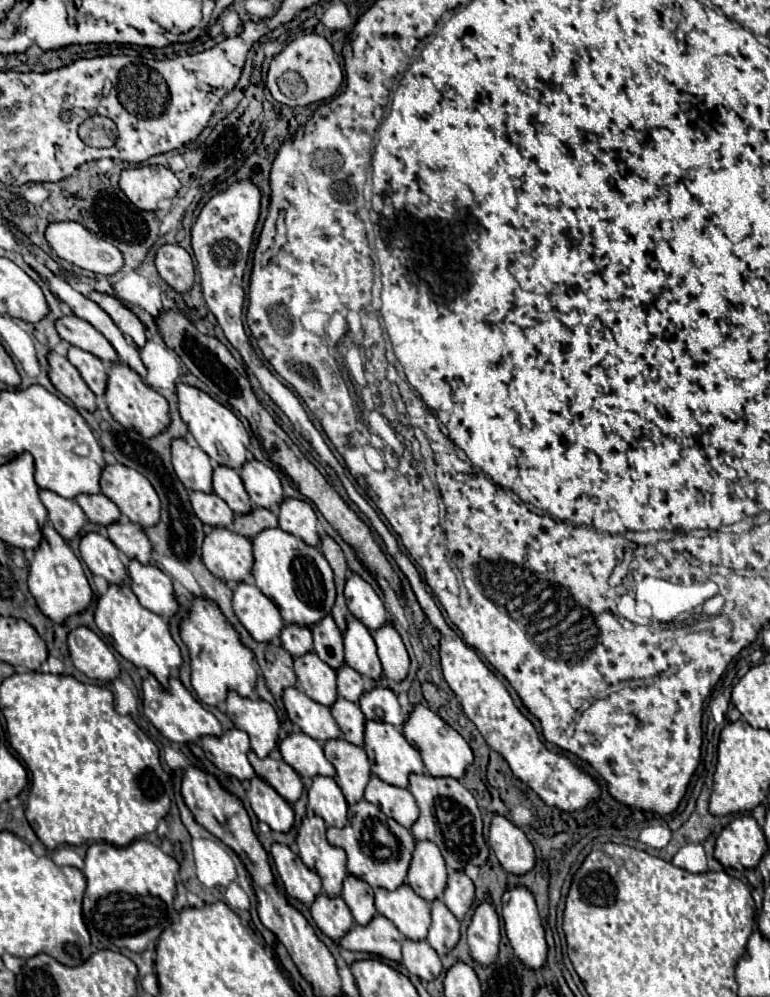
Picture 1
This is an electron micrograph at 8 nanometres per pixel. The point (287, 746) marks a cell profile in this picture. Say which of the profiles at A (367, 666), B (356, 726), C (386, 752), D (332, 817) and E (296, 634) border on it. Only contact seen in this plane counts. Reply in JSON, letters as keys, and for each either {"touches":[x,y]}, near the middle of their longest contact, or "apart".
{"A":"apart","B":"apart","C":"apart","D":{"touches":[322,775]},"E":"apart"}

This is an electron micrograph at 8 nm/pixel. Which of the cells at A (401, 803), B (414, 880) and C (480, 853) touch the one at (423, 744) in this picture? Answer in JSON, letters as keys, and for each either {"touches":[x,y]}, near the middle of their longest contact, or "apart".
{"A":"apart","B":"apart","C":{"touches":[442,776]}}

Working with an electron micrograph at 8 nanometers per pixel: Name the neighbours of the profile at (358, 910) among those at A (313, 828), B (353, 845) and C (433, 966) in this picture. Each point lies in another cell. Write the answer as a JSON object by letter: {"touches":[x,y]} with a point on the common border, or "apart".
{"A":{"touches":[342,883]},"B":{"touches":[361,879]},"C":"apart"}

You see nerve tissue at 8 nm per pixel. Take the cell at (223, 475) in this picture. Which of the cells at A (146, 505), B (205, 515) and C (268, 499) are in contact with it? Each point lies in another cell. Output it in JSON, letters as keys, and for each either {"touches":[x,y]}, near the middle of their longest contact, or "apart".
{"A":"apart","B":{"touches":[224,501]},"C":{"touches":[244,487]}}

